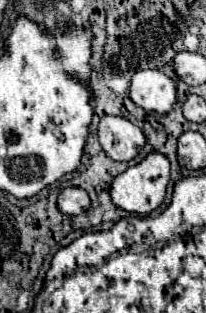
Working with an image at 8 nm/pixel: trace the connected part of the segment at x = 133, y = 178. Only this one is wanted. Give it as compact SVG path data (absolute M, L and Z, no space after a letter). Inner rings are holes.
M150 152L142 162L130 166L126 172L118 174L112 184L110 184L110 196L112 202L126 210L126 212L134 212L134 214L150 214L152 210L156 210L164 196L166 196L166 186L170 180L170 162L164 154L160 152Z

